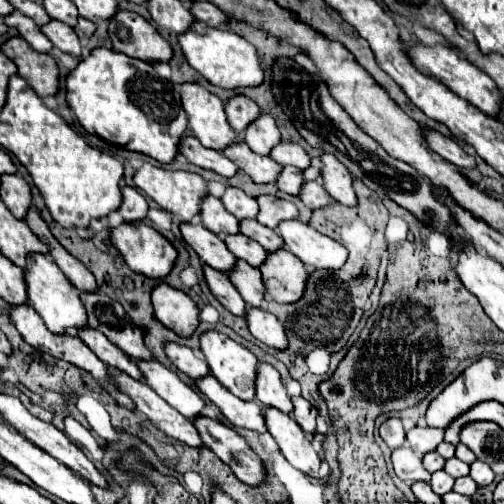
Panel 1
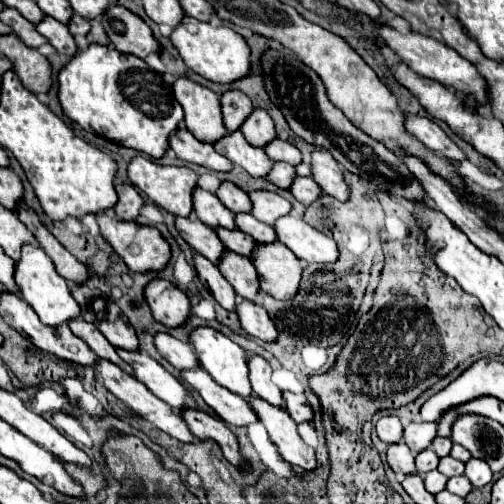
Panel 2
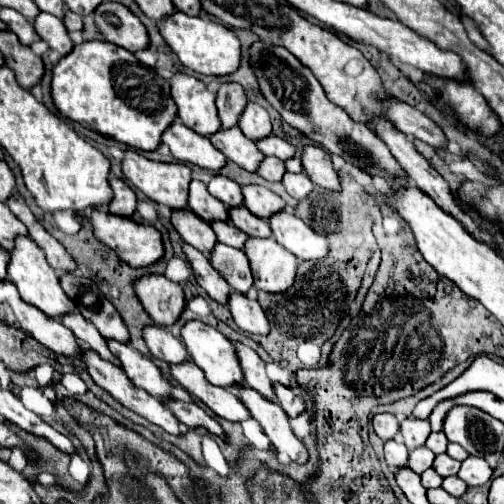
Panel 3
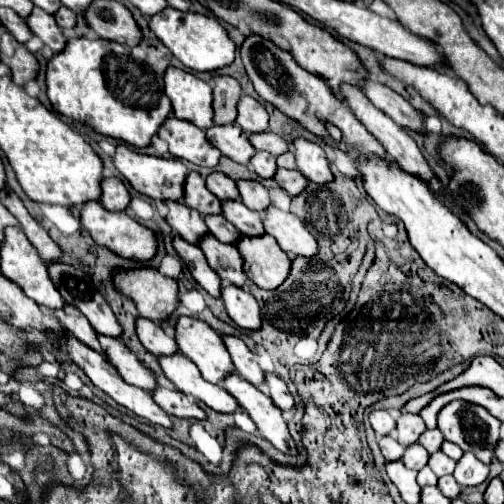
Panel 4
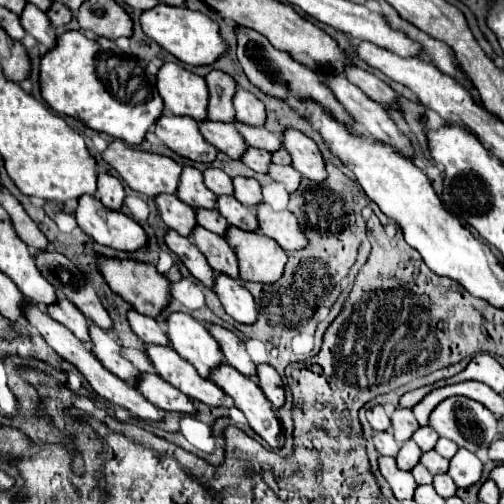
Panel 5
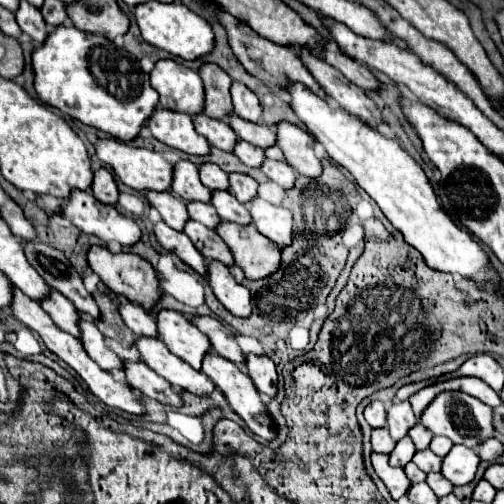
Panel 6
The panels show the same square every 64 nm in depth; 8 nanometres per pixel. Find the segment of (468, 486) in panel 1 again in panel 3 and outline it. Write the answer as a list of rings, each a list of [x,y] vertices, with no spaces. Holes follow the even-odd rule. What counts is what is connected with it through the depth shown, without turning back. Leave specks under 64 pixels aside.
[[[448,476],[448,478],[444,478],[442,488],[444,488],[448,494],[452,494],[452,496],[460,498],[460,496],[466,492],[466,488],[468,488],[468,486],[466,486],[458,476]]]

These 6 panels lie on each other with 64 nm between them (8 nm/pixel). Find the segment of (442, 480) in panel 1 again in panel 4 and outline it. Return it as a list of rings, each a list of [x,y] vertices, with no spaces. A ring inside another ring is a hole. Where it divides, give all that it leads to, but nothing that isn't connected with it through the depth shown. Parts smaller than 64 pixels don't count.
[[[424,466],[424,468],[418,472],[418,484],[420,484],[420,486],[436,486],[436,480],[438,480],[438,476],[436,476],[428,466]]]

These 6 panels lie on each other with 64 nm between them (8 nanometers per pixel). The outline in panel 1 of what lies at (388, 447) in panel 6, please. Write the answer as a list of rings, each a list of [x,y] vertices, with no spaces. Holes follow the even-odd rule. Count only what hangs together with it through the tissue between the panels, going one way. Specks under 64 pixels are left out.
[[[398,448],[392,452],[394,472],[404,482],[428,482],[430,472],[422,466],[422,456],[412,452],[410,448]]]

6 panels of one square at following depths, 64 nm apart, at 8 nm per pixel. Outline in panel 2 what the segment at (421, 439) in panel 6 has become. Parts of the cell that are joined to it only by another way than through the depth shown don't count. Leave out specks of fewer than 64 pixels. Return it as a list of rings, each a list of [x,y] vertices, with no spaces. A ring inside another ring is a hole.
[[[436,438],[434,442],[432,442],[432,446],[430,446],[440,458],[444,458],[444,456],[448,456],[450,454],[450,448],[452,448],[452,440],[446,440],[446,438]]]

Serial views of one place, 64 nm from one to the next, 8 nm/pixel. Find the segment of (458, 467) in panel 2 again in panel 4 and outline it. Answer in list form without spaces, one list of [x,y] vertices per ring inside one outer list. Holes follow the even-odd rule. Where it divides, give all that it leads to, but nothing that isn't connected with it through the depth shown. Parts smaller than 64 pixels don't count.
[[[436,452],[436,454],[432,454],[432,456],[430,456],[428,466],[432,468],[432,472],[434,472],[436,476],[444,476],[444,474],[452,474],[452,472],[454,472],[456,460],[452,460],[452,458],[444,456],[442,452]]]

